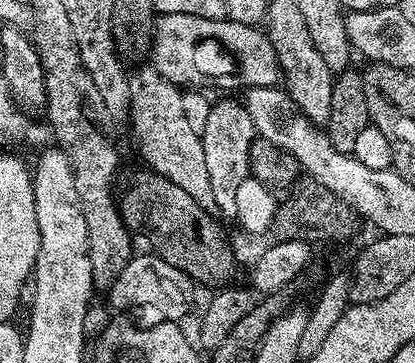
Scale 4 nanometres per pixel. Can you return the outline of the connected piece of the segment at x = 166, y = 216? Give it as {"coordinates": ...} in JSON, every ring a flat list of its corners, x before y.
{"coordinates":[[149,168,142,169,130,172,129,179,125,182,125,191,122,194,120,191,119,194,119,209,126,226,133,228,138,222,145,229,145,234,149,237,150,244,153,245,150,247,155,253,163,260,167,260,169,264,175,264,175,268,182,270,191,280,196,280,198,283,199,281,228,283,230,281,228,278,237,270,237,262,233,259,232,252,225,247,221,226,212,218,213,214,200,207,191,196,183,192,183,189,173,184,171,180,154,173]]}

